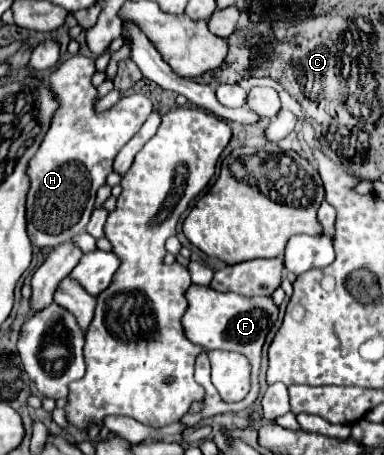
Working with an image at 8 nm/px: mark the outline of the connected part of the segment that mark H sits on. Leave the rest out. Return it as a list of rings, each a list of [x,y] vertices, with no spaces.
[[[72,56],[70,60],[62,62],[50,76],[50,90],[54,92],[54,98],[58,100],[58,110],[52,116],[50,128],[48,128],[38,152],[28,162],[30,188],[26,194],[26,228],[28,228],[30,242],[40,250],[64,244],[86,228],[90,214],[94,210],[96,192],[102,184],[106,184],[108,174],[114,170],[112,164],[114,164],[116,154],[142,128],[142,124],[146,122],[146,118],[152,112],[152,102],[148,98],[144,98],[142,94],[130,94],[130,96],[122,96],[118,100],[118,104],[112,106],[110,110],[96,114],[94,112],[96,88],[92,86],[91,82],[95,71],[95,60],[92,58]]]

